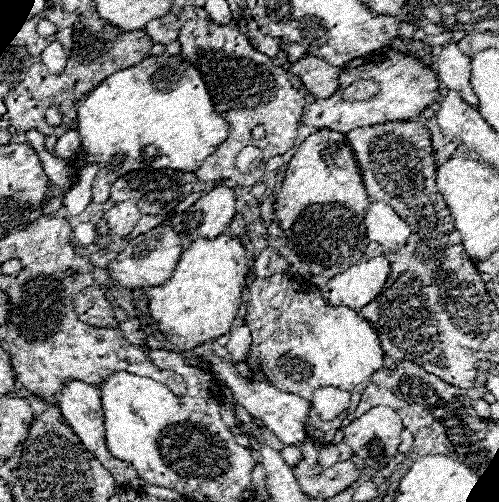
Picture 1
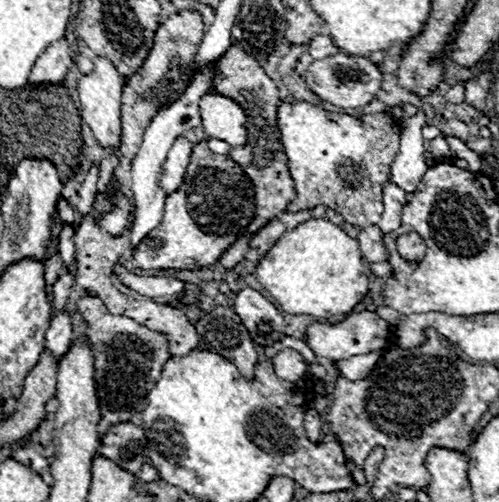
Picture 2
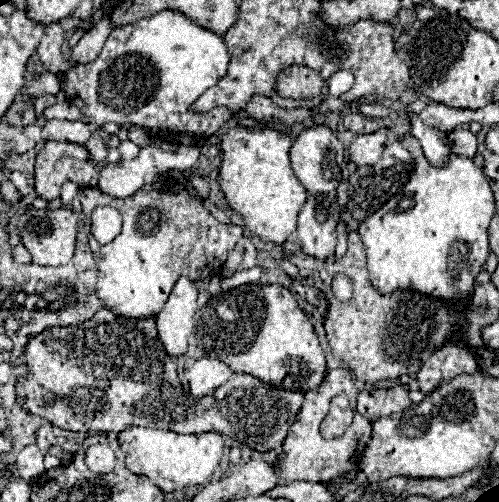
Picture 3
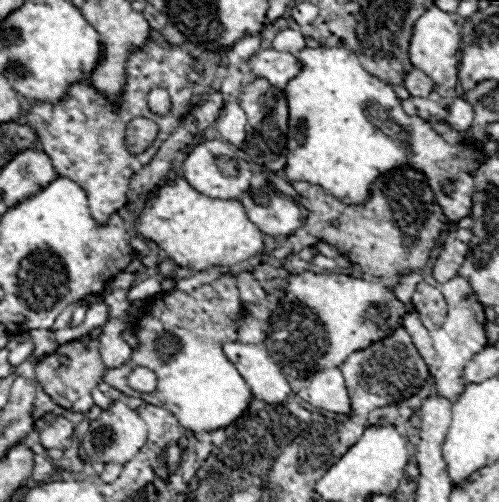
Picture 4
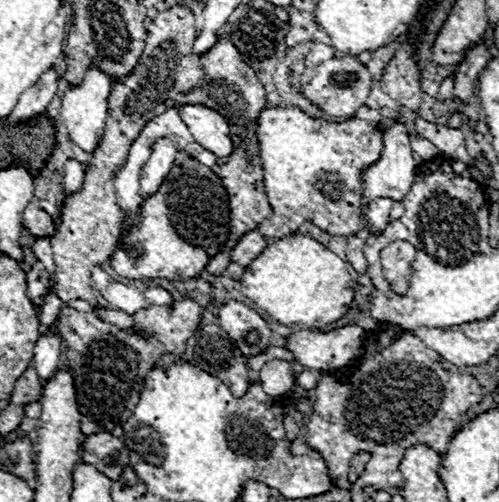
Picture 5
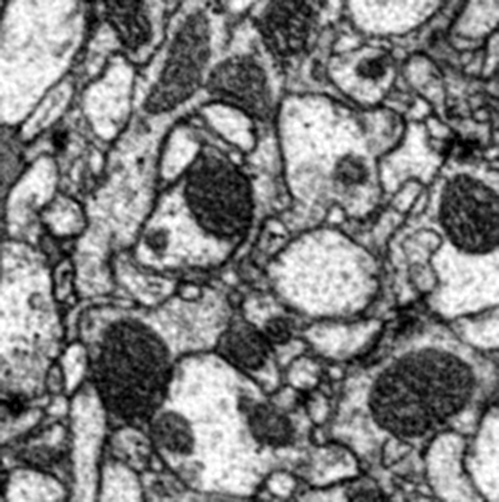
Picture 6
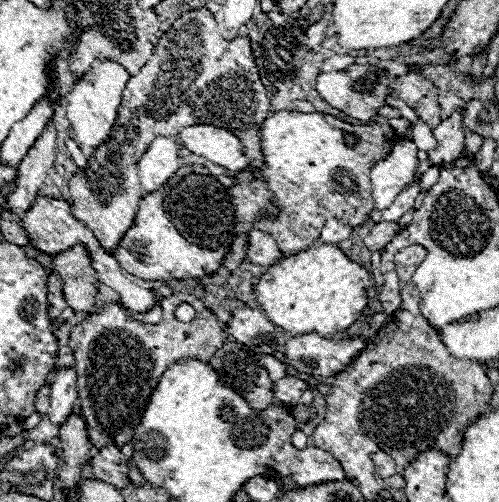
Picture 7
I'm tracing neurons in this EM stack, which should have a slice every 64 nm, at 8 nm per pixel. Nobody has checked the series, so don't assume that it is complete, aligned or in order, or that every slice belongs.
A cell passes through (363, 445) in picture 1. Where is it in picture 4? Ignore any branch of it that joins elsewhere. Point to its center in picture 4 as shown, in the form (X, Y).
(117, 434)

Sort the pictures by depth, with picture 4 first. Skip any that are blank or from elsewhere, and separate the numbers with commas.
4, 3, 1, 7, 6, 5, 2

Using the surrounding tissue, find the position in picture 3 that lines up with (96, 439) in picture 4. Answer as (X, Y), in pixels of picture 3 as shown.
(30, 224)

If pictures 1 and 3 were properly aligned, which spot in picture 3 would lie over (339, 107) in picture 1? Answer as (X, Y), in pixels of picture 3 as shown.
(336, 396)

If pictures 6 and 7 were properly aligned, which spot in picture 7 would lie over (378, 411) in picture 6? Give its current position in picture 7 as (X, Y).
(365, 424)

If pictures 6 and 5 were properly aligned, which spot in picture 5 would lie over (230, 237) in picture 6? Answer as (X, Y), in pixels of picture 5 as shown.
(204, 243)

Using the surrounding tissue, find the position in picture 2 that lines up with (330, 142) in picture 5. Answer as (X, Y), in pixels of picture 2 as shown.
(345, 128)

